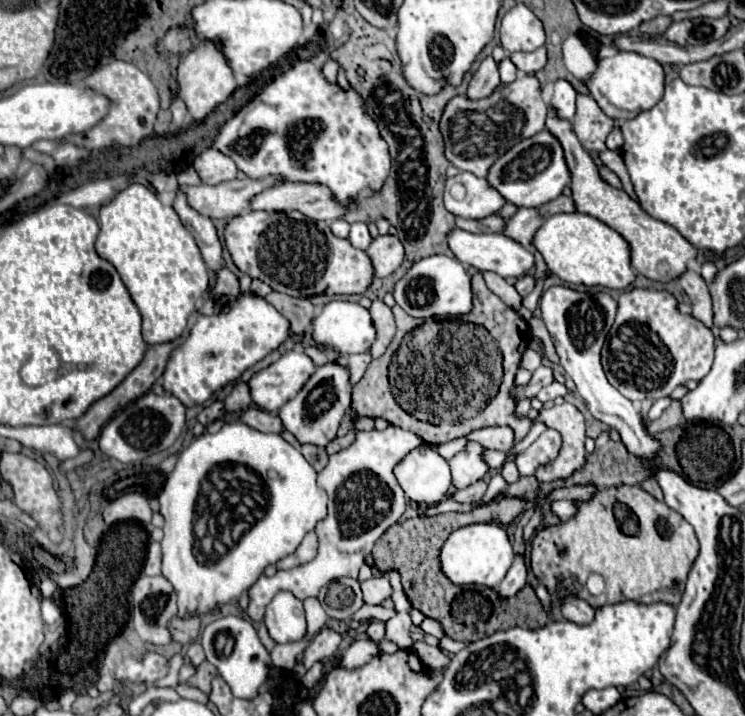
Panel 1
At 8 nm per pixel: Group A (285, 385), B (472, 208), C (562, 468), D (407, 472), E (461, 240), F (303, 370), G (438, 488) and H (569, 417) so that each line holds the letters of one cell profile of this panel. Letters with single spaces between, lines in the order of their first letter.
A F
B
C H
D G
E

